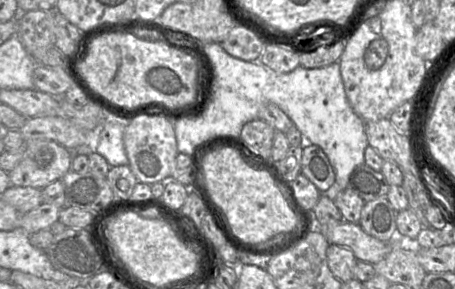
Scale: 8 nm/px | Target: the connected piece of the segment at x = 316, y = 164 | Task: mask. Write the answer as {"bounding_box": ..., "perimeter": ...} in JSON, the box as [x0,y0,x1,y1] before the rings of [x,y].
{"bounding_box":[301,143,336,193],"perimeter":[[[307,143],[303,149],[301,173],[322,193],[331,193],[336,180],[335,171],[324,151]]]}

